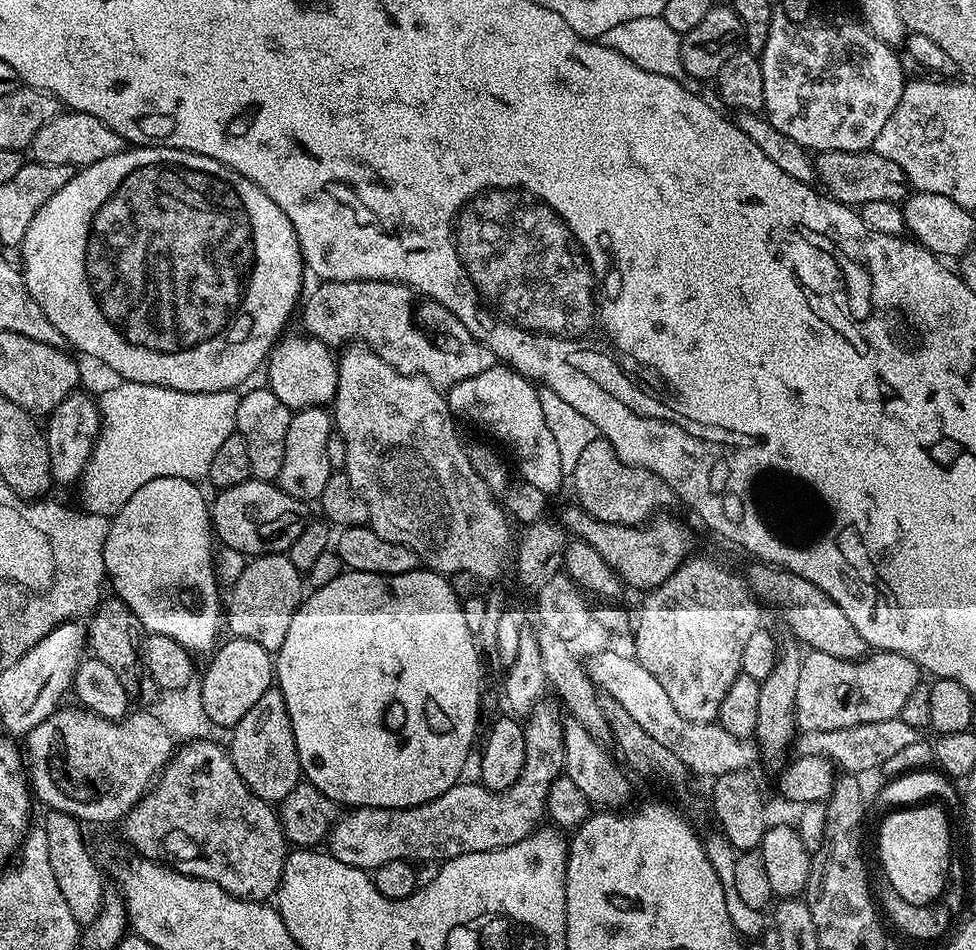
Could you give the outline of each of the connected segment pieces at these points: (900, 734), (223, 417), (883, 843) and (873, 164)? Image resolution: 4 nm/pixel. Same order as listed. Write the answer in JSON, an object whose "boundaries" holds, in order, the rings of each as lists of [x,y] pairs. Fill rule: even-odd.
{"boundaries":[[[[896,717],[882,722],[859,723],[858,726],[838,730],[800,732],[794,741],[794,750],[799,756],[825,757],[847,773],[865,774],[864,772],[872,770],[879,771],[887,759],[919,739],[919,729]]],[[[133,380],[116,382],[113,388],[98,396],[100,405],[100,433],[88,459],[84,473],[80,475],[78,489],[83,511],[93,512],[109,518],[115,516],[130,497],[146,482],[154,478],[182,478],[200,482],[207,477],[214,454],[222,447],[222,442],[236,432],[236,415],[241,393],[231,392],[183,392],[170,390],[153,384],[143,384]]],[[[924,802],[919,806],[904,806],[889,811],[888,817],[880,824],[880,864],[884,867],[883,879],[906,902],[935,904],[941,899],[948,884],[948,863],[952,860],[952,832],[948,829],[948,816],[936,802]]],[[[834,150],[833,152],[815,153],[814,163],[816,175],[823,191],[839,204],[859,206],[866,202],[900,202],[909,195],[910,185],[902,166],[898,162],[890,162],[882,158],[874,150],[866,152],[847,152]]]]}

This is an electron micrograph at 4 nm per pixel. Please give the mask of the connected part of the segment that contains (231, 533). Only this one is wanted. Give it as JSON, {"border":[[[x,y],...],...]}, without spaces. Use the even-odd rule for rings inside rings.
{"border":[[[253,478],[238,486],[219,489],[215,495],[216,501],[213,499],[210,504],[215,539],[241,552],[244,558],[287,553],[294,538],[310,523],[309,505],[298,498],[290,498],[276,482]]]}

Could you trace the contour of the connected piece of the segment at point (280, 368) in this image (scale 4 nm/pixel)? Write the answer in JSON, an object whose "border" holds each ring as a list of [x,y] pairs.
{"border":[[[288,334],[277,340],[266,361],[266,372],[268,368],[266,387],[276,395],[278,402],[293,410],[331,405],[338,390],[337,357],[329,345],[323,344],[315,336],[299,335]]]}

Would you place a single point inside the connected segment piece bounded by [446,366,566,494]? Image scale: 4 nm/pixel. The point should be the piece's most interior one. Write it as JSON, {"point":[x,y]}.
{"point":[507,403]}

